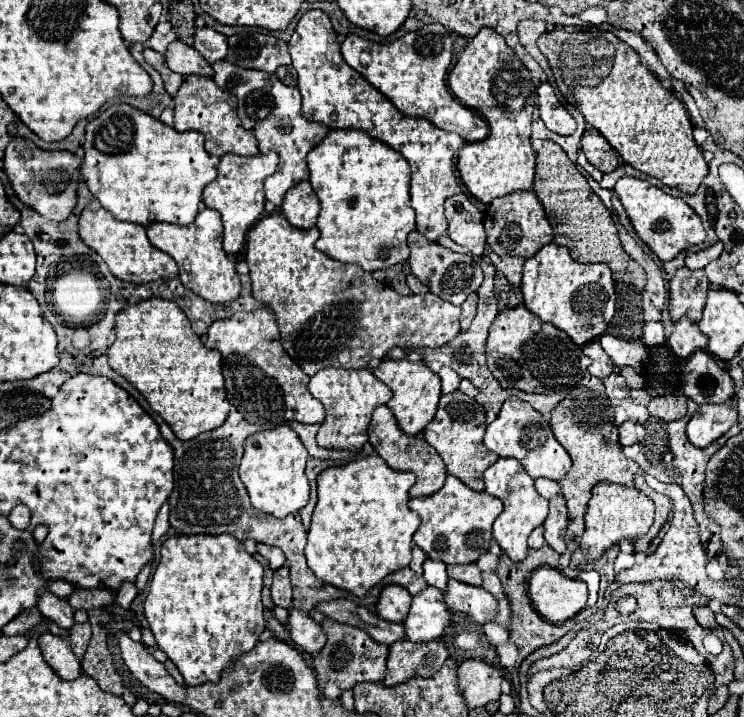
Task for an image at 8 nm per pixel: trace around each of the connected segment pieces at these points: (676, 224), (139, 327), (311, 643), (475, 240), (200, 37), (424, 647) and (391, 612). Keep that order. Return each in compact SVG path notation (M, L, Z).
M634 177L618 179L614 185L614 193L622 201L626 215L634 231L638 233L638 237L650 247L652 253L656 253L660 261L670 261L680 251L704 243L706 231L702 227L702 221L682 199L676 199L664 193L662 189L658 189L656 185L644 179L634 179Z
M144 299L122 309L116 315L116 341L108 349L108 359L110 367L144 395L152 411L156 411L182 441L194 439L206 431L214 431L226 421L230 413L230 401L226 399L224 391L220 353L204 347L200 337L192 331L190 321L182 313L182 309L168 299Z
M296 607L290 609L288 629L290 639L306 653L316 653L326 645L326 635L322 633L322 627L308 613L302 613Z
M458 193L446 201L446 219L448 237L466 247L472 255L480 257L486 249L486 233L480 209L464 193Z
M204 27L204 29L198 29L194 33L194 47L196 51L208 59L210 63L214 61L220 61L226 57L226 51L228 51L228 43L226 43L226 37L210 27Z
M396 641L388 655L388 673L384 685L398 685L412 677L432 677L448 659L448 649L440 641L410 643Z
M386 585L376 603L376 613L390 623L402 623L408 615L410 603L412 603L412 595L404 587Z

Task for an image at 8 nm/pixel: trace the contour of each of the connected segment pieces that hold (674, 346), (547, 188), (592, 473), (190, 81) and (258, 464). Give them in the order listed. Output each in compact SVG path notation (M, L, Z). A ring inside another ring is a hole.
M682 317L674 323L674 331L668 339L668 345L678 357L688 359L692 353L706 349L708 339L704 337L704 333L700 333L696 323L692 323L688 317Z
M544 141L536 153L534 193L546 209L548 221L554 229L554 243L566 245L570 255L580 263L606 263L614 275L614 281L632 283L640 291L644 289L646 273L624 253L618 239L618 227L610 217L610 211L598 197L594 197L588 181L568 159L562 147L552 141Z
M594 397L594 399L562 399L554 409L550 417L550 427L556 437L556 441L568 451L572 457L572 469L566 473L566 477L560 479L560 487L566 499L568 507L568 527L564 533L566 541L566 553L560 555L560 565L570 565L570 555L578 549L582 533L584 533L584 511L590 499L590 489L598 481L614 481L620 485L634 485L634 473L638 471L638 465L628 459L620 445L610 439L614 429L614 407L606 397Z
M188 75L184 77L184 83L174 97L174 129L178 131L200 131L206 139L206 151L210 155L222 157L226 153L234 155L258 155L256 137L248 133L236 115L236 95L220 89L210 77L198 77Z
M290 425L258 431L244 443L244 457L240 461L240 479L250 495L250 501L262 513L286 517L308 503L310 487L304 475L308 451Z

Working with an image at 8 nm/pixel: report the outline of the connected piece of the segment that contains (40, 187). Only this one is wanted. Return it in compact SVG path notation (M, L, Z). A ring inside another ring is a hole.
M16 137L8 143L4 155L4 171L18 195L18 199L36 209L50 221L66 221L76 207L76 193L80 181L80 159L70 151L42 151L32 141Z

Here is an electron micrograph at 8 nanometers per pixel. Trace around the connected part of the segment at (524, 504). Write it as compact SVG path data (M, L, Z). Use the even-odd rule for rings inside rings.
M510 457L498 459L494 465L490 465L484 471L484 483L486 483L486 493L502 499L504 511L498 515L494 521L494 539L502 547L502 551L512 559L512 561L524 561L528 553L528 535L544 523L548 515L548 501L540 497L534 489L534 479L524 471L524 467Z

